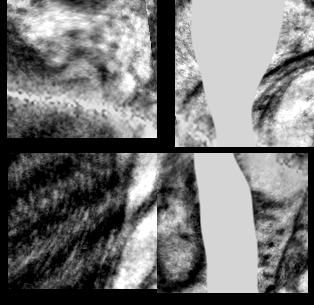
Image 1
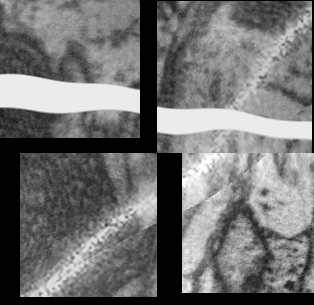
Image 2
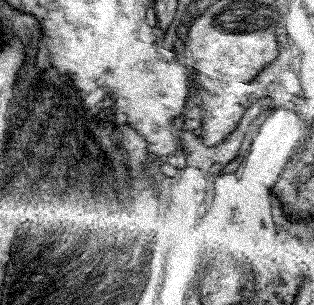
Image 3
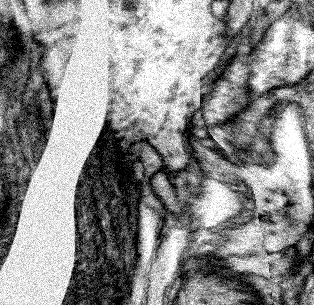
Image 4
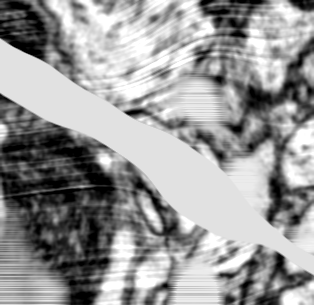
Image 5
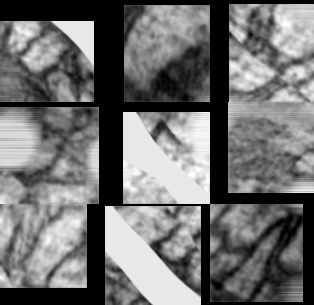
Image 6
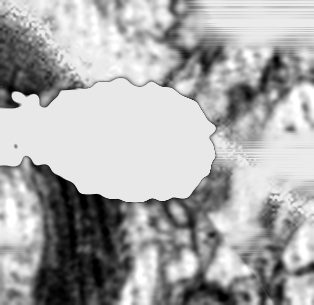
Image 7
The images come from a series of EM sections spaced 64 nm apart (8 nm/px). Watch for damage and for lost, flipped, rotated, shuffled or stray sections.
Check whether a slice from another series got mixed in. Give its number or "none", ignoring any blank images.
6

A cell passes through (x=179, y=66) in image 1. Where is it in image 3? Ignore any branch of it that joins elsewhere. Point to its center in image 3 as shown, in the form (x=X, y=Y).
(x=233, y=37)

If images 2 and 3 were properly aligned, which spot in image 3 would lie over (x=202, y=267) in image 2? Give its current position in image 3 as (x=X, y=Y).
(x=188, y=289)

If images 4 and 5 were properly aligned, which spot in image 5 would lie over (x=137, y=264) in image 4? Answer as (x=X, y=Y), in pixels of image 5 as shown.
(x=111, y=263)

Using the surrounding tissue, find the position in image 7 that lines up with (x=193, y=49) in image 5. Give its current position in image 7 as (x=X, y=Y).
(x=160, y=68)

